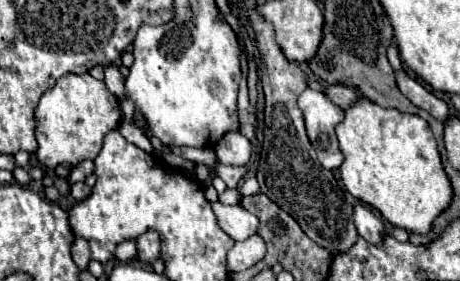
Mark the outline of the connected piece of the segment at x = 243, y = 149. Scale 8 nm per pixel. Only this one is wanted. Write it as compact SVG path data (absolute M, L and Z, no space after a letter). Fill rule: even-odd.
M229 132L215 146L217 158L227 166L245 166L251 158L251 142L241 132Z

